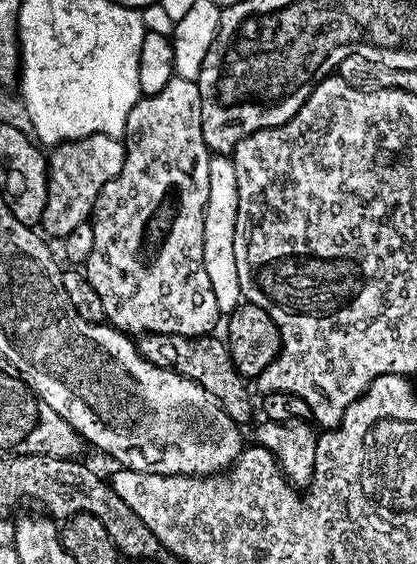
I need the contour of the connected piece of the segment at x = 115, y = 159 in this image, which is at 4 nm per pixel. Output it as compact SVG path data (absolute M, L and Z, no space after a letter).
M88 135L53 146L48 153L48 203L44 205L41 232L47 238L64 239L68 231L80 227L80 223L90 221L96 199L100 191L104 191L104 183L120 175L125 158L125 144L119 138L108 135Z

